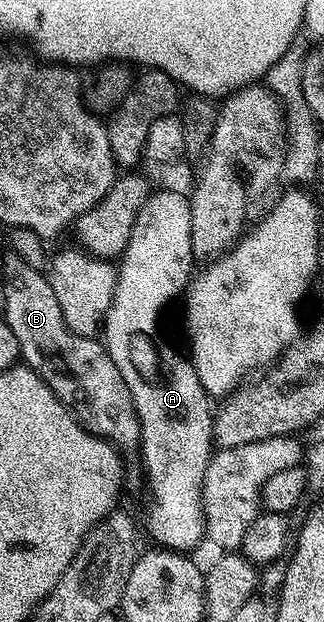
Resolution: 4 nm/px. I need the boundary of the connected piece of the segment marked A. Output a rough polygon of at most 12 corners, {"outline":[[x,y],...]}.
{"outline":[[150,192],[103,344],[141,424],[145,529],[206,540],[211,398],[161,316],[194,272],[183,192]]}

